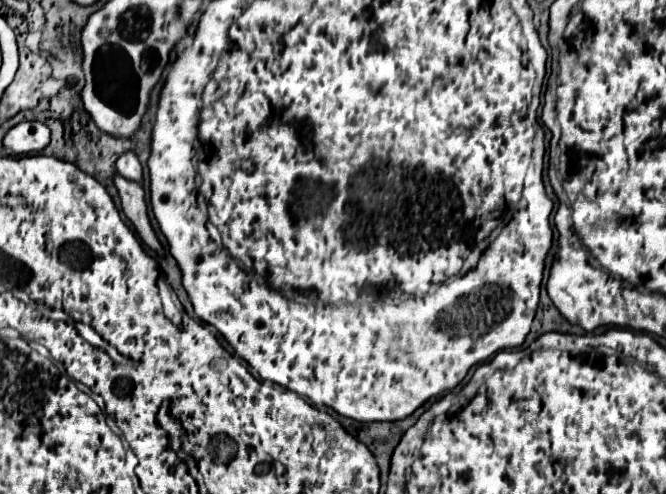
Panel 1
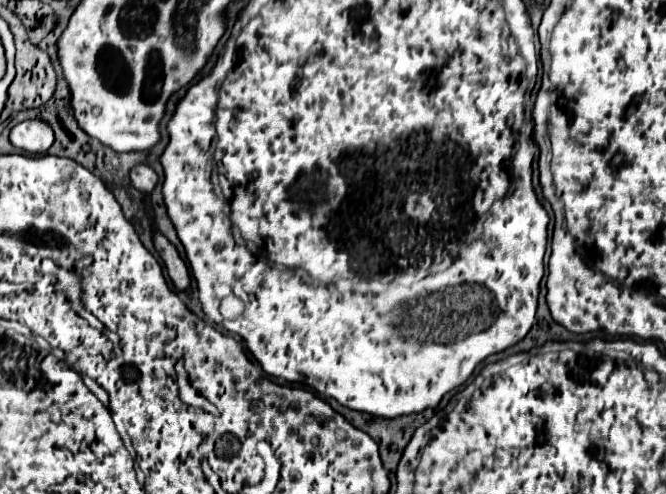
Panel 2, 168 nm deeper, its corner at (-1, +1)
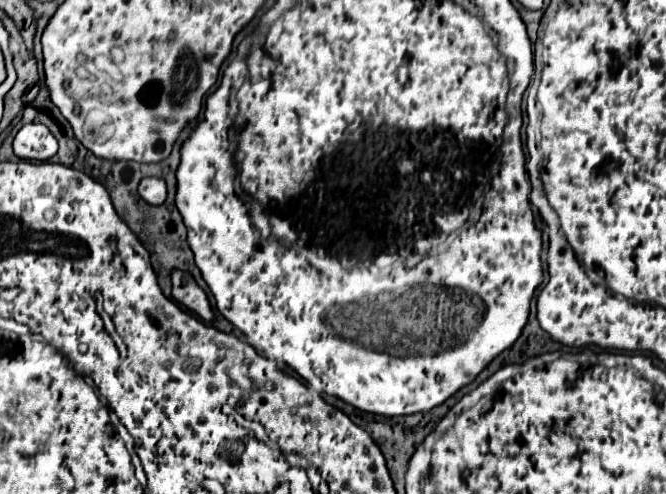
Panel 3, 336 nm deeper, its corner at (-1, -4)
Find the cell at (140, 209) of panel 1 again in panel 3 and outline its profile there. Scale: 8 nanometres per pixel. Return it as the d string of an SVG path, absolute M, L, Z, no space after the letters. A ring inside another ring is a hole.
M173 270L171 282L173 282L173 298L177 302L181 302L189 310L193 310L205 322L215 320L215 314L213 314L213 308L209 304L209 298L207 298L205 290L197 286L197 282L193 280L193 276L189 272Z

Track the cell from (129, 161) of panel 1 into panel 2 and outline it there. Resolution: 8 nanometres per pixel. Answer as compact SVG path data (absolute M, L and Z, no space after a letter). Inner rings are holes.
M135 165L129 177L131 177L133 187L139 189L141 193L151 193L153 187L157 185L157 173L149 165Z

